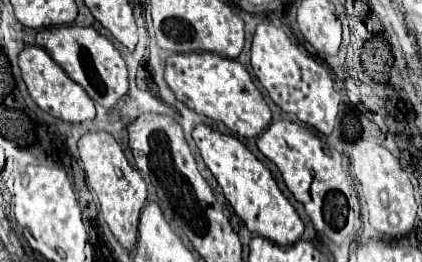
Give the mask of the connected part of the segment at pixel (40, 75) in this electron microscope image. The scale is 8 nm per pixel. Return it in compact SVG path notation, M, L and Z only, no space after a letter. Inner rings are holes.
M27 46L27 48L19 54L19 68L21 68L21 72L23 72L23 80L25 80L25 84L27 84L27 90L29 90L31 98L35 100L35 104L37 104L43 112L47 112L47 114L51 114L51 116L55 116L55 118L59 118L59 120L63 120L63 122L71 122L71 124L75 124L75 122L85 122L85 120L93 120L93 118L95 118L93 100L87 96L87 92L85 92L79 84L75 84L75 82L53 62L53 58L51 58L43 48L39 48L39 46Z

